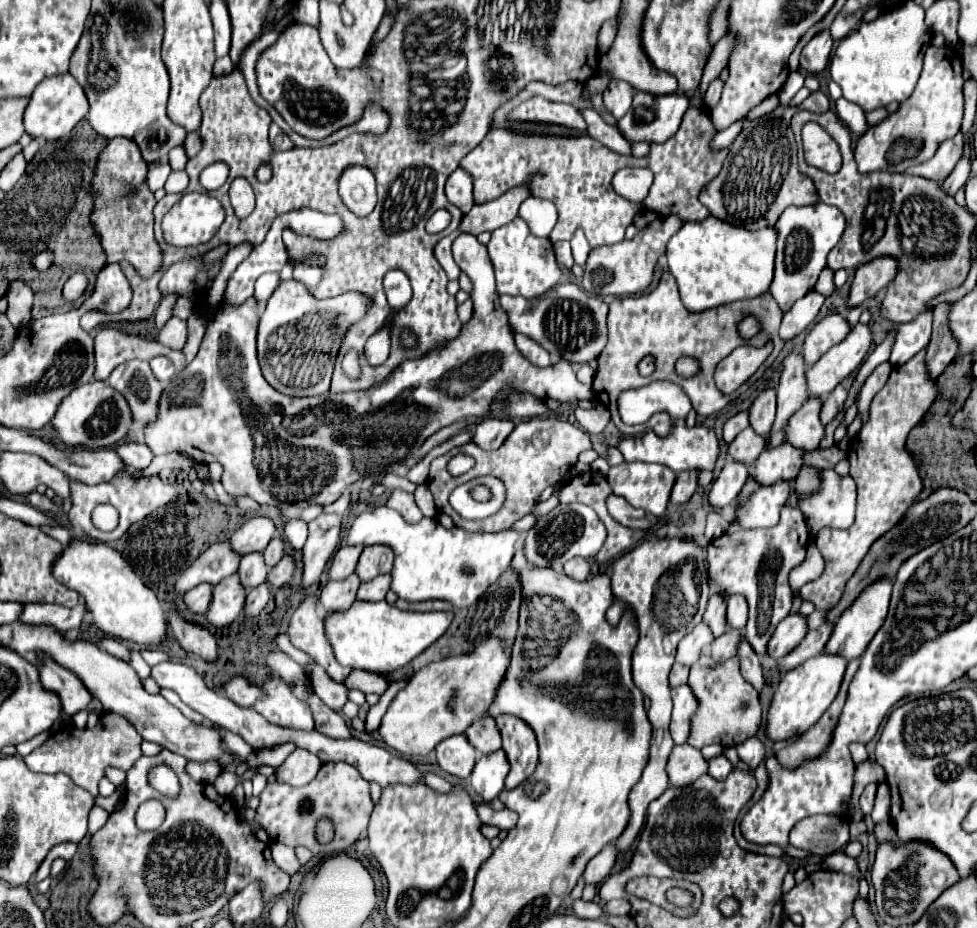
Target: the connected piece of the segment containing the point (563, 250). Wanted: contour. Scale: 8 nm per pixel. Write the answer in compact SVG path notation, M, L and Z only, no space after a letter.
M556 242L554 252L556 252L556 258L560 264L564 264L566 268L572 268L574 260L572 260L572 252L570 252L570 242Z

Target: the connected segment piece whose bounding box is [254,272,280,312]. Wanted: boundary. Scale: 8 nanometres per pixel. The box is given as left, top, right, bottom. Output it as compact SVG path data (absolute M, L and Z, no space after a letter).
M274 272L274 274L264 274L258 282L256 282L256 292L254 296L258 298L258 310L262 312L264 306L266 306L266 300L272 296L274 288L278 286L280 282L280 272Z

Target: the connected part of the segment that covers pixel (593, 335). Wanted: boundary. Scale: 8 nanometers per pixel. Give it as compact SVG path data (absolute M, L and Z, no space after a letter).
M562 284L552 292L546 292L544 298L532 300L532 304L520 296L500 296L500 304L508 314L510 326L546 348L552 358L578 364L590 362L598 358L598 354L608 344L608 304L580 290L576 284Z

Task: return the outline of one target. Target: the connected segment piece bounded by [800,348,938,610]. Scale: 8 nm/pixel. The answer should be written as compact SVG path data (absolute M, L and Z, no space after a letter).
M926 348L918 352L918 356L914 356L912 360L908 360L906 364L898 366L892 370L886 386L874 396L872 404L870 404L870 412L868 412L868 420L860 430L860 440L856 438L854 448L856 448L856 458L850 458L850 476L854 478L854 482L858 484L858 504L856 504L856 520L850 528L846 530L832 530L832 528L822 528L816 536L816 544L820 554L824 556L826 568L822 572L820 578L808 582L802 586L800 596L802 600L812 600L816 604L816 608L832 608L836 606L836 602L840 600L846 582L852 578L852 574L856 572L856 568L860 566L860 560L866 556L866 552L870 550L870 546L888 532L888 528L896 526L900 522L900 518L904 516L904 512L918 500L918 494L924 490L922 478L920 478L920 462L916 460L916 456L912 452L908 452L906 441L914 424L918 424L928 413L931 404L938 394L936 380L928 374L926 362Z

